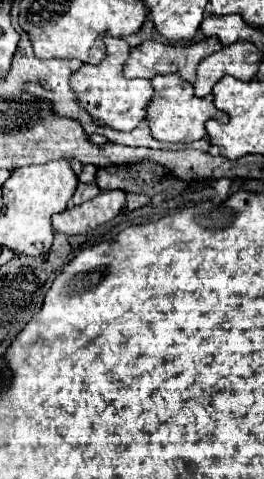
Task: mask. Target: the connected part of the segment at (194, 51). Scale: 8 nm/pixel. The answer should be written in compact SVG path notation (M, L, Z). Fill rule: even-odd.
M204 37L198 43L190 43L190 45L170 45L170 43L160 43L160 41L144 41L138 47L132 49L130 59L124 67L124 75L128 79L136 79L136 77L144 77L144 79L152 79L156 75L166 75L166 73L180 73L182 79L186 79L188 83L196 81L196 67L200 63L200 59L220 51L222 45L218 39L214 37Z

